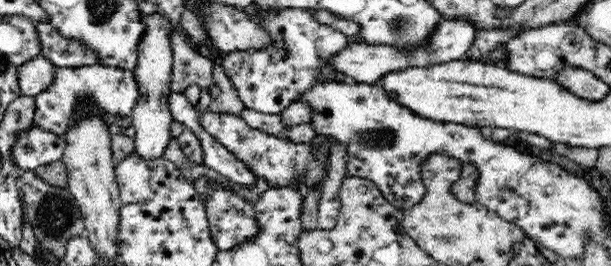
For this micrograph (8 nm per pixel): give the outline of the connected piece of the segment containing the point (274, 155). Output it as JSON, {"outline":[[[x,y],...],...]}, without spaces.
{"outline":[[[203,111],[199,112],[199,125],[219,143],[231,150],[256,175],[268,181],[270,187],[287,187],[297,183],[303,194],[311,191],[315,185],[322,186],[328,177],[329,164],[319,160],[309,142],[294,143],[285,137],[275,137],[266,132],[253,129],[241,116],[229,112]]]}

